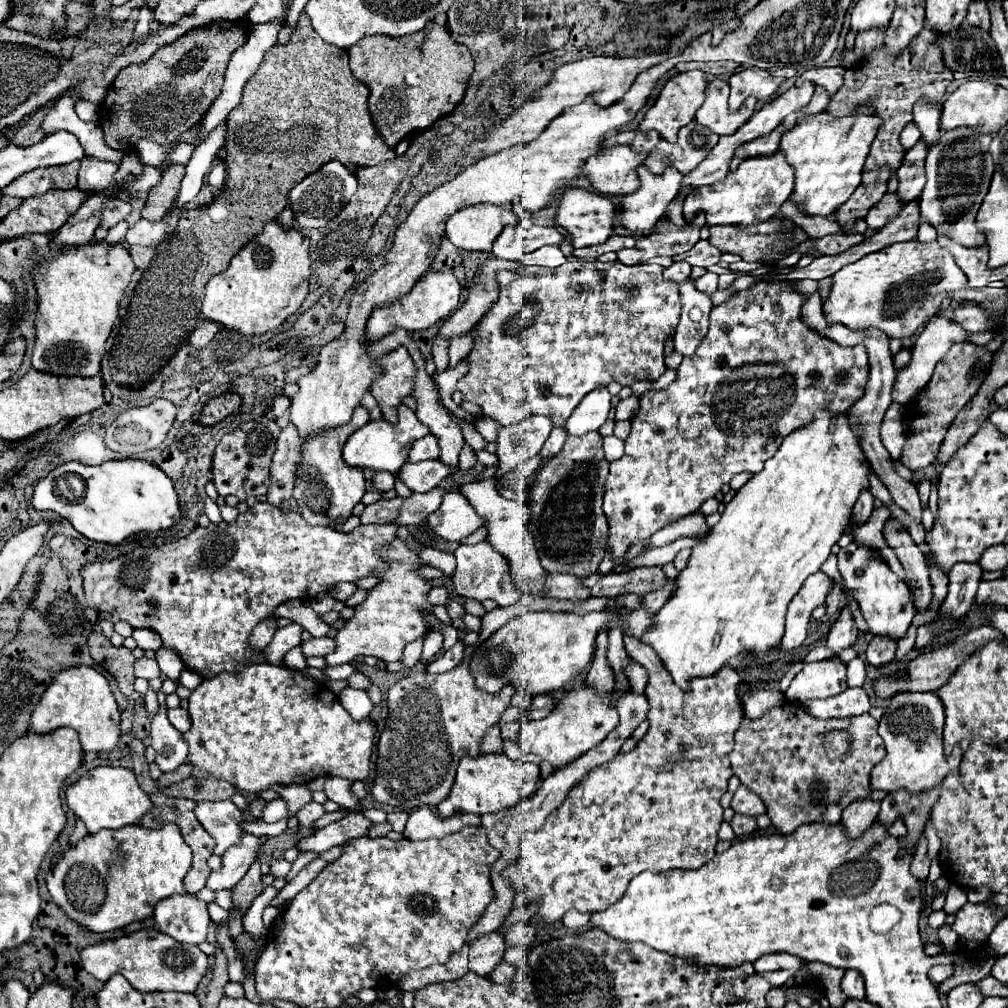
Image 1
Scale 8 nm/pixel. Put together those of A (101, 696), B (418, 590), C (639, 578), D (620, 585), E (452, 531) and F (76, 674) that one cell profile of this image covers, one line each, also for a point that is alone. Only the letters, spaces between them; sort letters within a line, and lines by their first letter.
A F
B
C D
E

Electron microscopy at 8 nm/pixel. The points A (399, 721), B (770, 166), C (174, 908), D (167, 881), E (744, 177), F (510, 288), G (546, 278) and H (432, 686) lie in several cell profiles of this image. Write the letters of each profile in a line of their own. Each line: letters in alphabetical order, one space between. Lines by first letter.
A H
B E
C
D
F G

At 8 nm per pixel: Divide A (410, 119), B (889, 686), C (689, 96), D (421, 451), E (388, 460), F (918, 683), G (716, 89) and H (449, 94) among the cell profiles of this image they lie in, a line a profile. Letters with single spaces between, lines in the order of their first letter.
A H
B F
C
D
E
G

